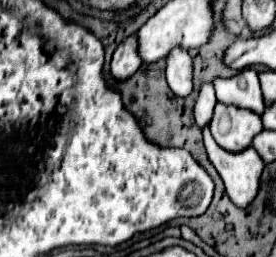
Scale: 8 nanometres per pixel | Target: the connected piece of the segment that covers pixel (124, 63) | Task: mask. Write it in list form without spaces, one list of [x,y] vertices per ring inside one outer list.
[[[131,35],[123,39],[111,59],[111,75],[115,79],[127,79],[131,77],[141,65],[141,57],[137,51],[137,35]]]

